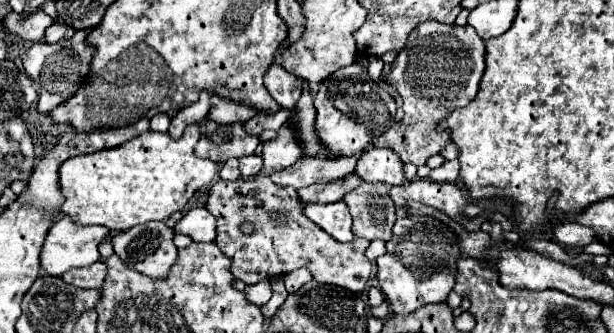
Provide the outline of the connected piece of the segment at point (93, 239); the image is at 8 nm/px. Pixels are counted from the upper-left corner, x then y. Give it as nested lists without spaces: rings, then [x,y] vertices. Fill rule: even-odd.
[[[64,215],[60,221],[56,221],[52,225],[52,229],[48,231],[48,237],[42,245],[42,253],[40,253],[42,271],[48,273],[48,275],[60,277],[70,267],[88,267],[88,265],[100,261],[98,245],[108,235],[110,235],[110,229],[104,227],[104,225],[80,225],[80,223],[74,223],[68,215]]]

